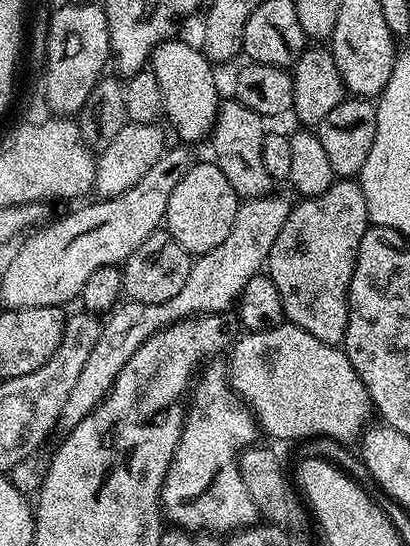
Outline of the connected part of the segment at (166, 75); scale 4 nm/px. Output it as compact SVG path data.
M170 39L160 41L153 49L151 58L151 68L155 75L155 80L159 82L159 91L163 94L163 107L165 108L163 117L167 122L168 128L177 132L178 142L193 143L189 141L201 141L210 136L213 131L213 124L217 122L217 110L221 107L223 100L222 94L217 94L217 77L213 74L215 69L214 62L205 56L200 48L197 49L193 45L188 45L185 41L177 41L178 39Z

